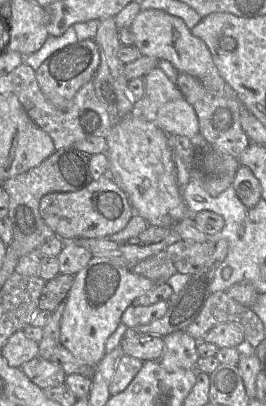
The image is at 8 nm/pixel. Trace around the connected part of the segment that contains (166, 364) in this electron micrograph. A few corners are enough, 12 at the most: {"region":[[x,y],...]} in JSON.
{"region":[[185,331],[163,337],[168,372],[196,369],[198,341]]}

